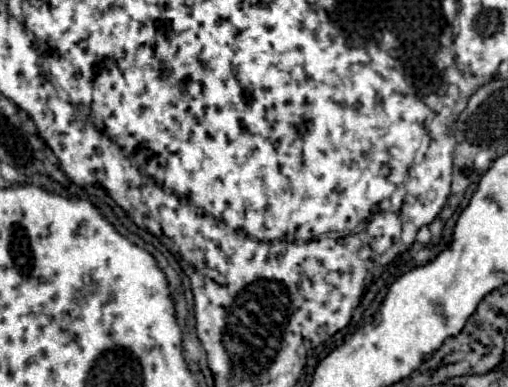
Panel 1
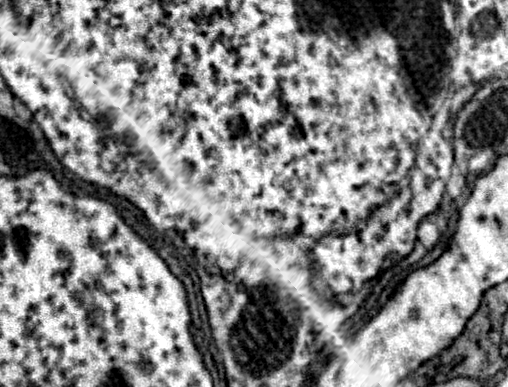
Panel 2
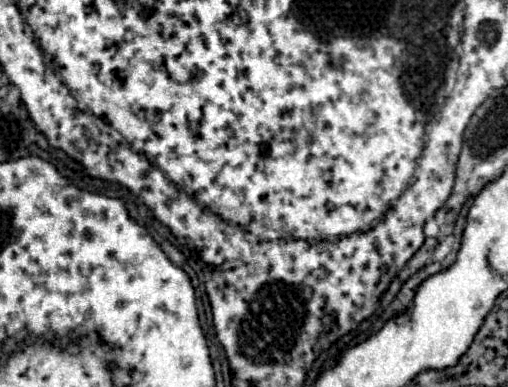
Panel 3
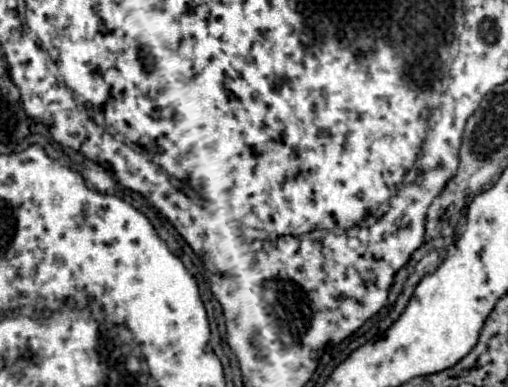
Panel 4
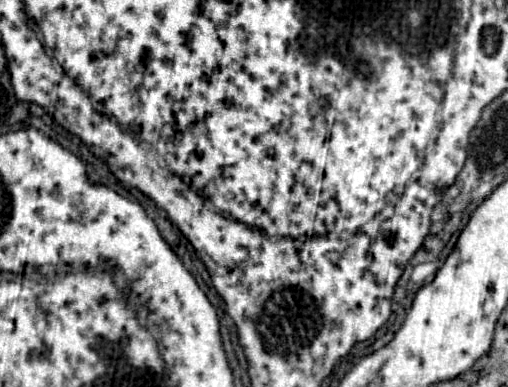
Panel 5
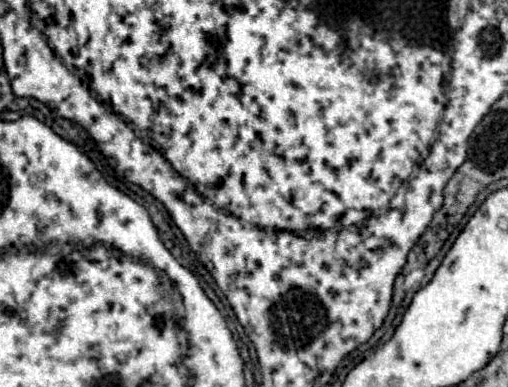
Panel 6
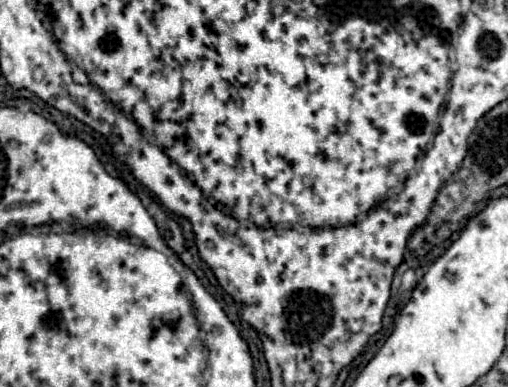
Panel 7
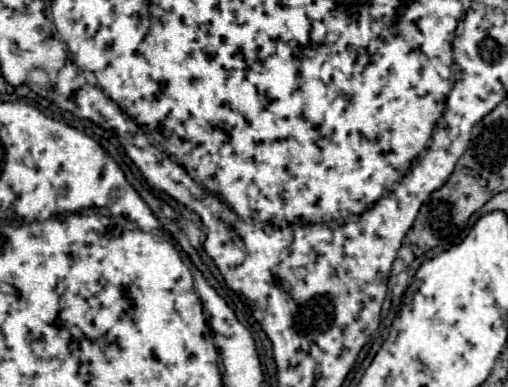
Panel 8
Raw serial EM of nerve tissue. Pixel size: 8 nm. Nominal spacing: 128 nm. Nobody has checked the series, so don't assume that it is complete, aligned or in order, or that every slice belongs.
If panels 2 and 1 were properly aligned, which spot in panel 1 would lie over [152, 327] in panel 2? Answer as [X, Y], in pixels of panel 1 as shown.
[149, 324]

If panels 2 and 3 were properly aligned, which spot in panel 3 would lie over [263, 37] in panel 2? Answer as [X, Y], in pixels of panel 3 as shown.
[266, 40]

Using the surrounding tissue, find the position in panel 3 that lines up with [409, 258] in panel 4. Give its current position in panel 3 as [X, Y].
[411, 263]

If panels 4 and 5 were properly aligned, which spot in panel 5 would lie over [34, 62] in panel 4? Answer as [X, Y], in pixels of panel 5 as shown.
[32, 57]

